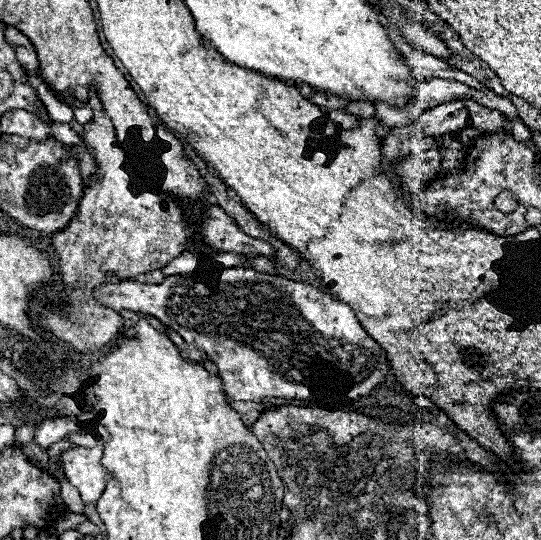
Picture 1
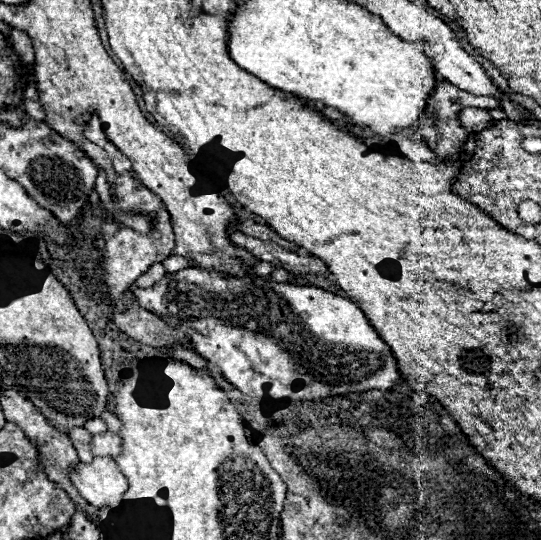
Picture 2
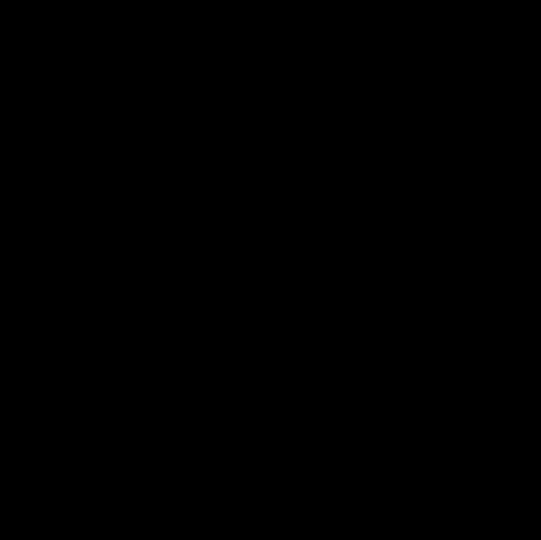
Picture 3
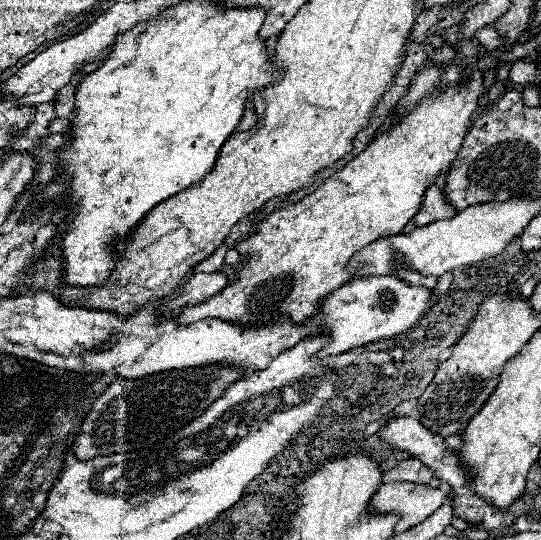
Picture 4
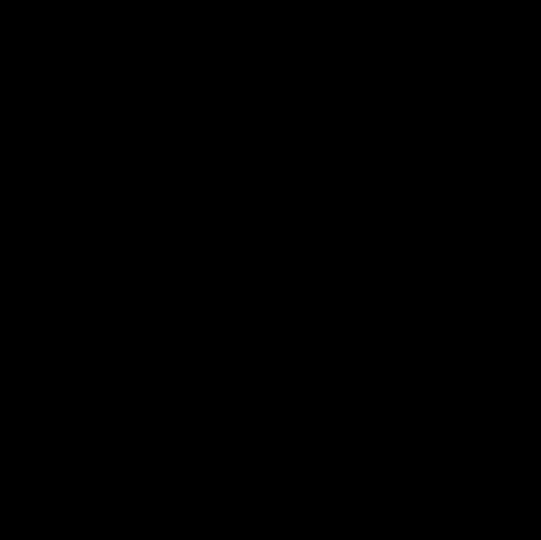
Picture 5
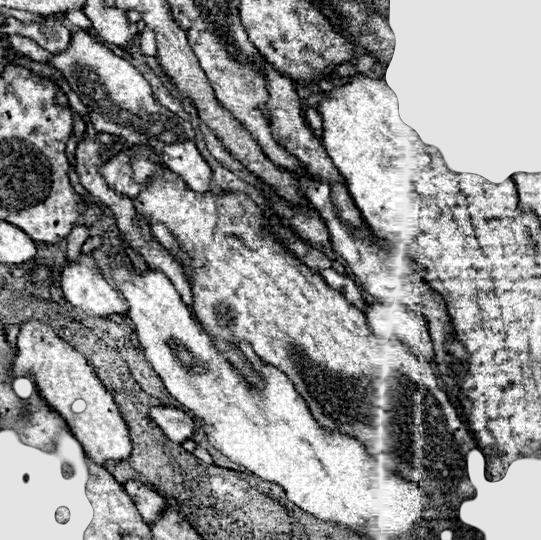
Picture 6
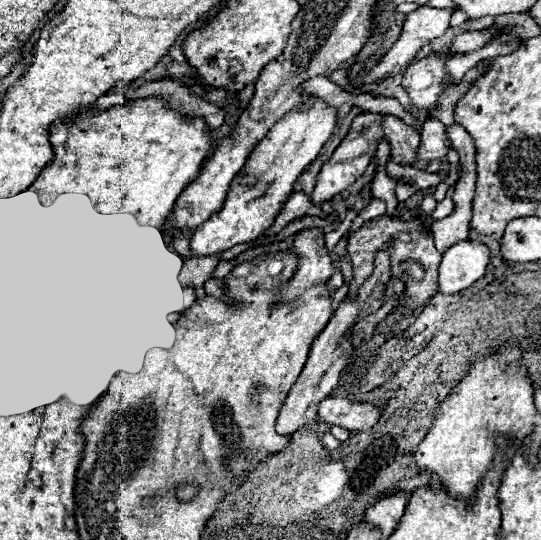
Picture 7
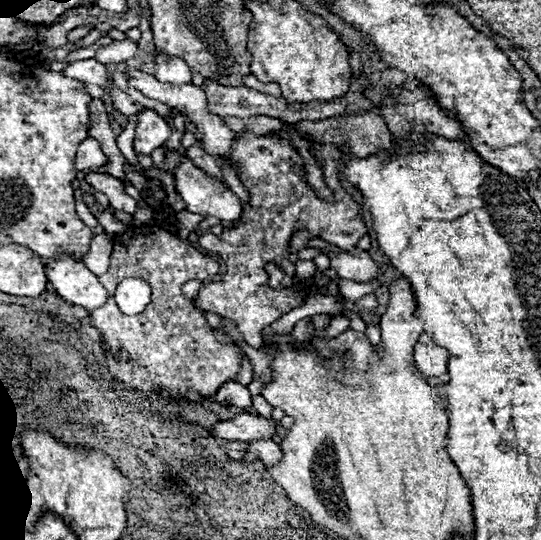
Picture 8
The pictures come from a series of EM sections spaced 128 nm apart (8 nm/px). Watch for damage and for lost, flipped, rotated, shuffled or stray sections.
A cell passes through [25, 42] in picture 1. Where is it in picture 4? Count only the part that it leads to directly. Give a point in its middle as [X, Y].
[490, 39]

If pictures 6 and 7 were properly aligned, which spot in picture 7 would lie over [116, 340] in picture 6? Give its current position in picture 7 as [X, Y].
[424, 335]

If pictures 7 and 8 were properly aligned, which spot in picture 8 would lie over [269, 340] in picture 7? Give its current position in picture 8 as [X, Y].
[281, 356]

